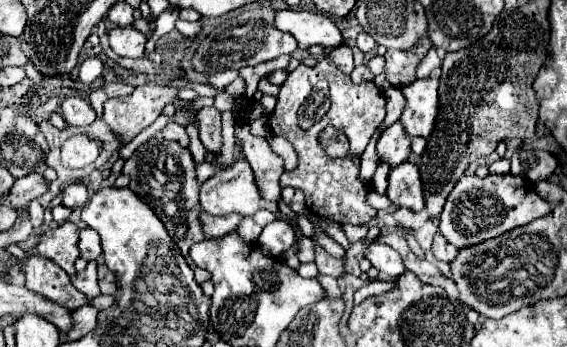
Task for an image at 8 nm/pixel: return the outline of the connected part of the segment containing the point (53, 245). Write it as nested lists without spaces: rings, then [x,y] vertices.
[[[65,221],[59,227],[45,231],[39,237],[37,253],[51,259],[51,261],[55,261],[57,265],[61,265],[61,269],[65,269],[73,277],[75,275],[73,263],[79,257],[79,251],[77,251],[77,227],[73,223],[69,223],[69,221]]]

